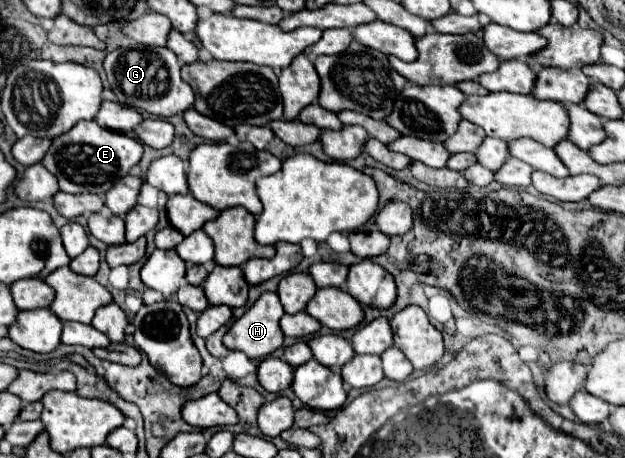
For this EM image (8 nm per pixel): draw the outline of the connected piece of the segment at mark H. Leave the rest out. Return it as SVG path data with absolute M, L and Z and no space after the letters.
M262 293L258 297L258 301L240 319L236 319L232 323L232 327L224 335L222 343L228 349L236 349L236 351L246 353L250 359L264 359L270 353L274 353L278 347L282 347L284 333L282 333L282 329L278 325L278 321L280 321L282 315L284 315L284 307L280 305L278 295L276 293Z

